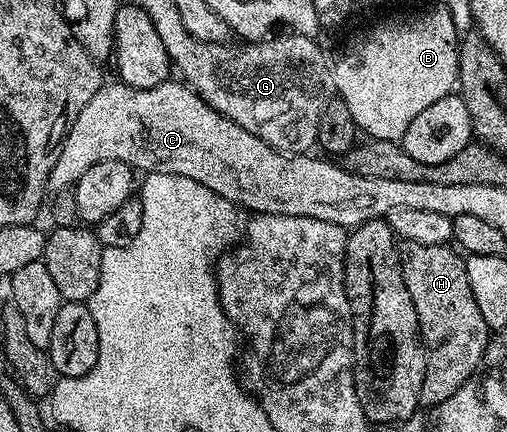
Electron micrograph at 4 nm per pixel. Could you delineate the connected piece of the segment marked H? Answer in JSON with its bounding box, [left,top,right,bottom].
[400,243,490,408]

